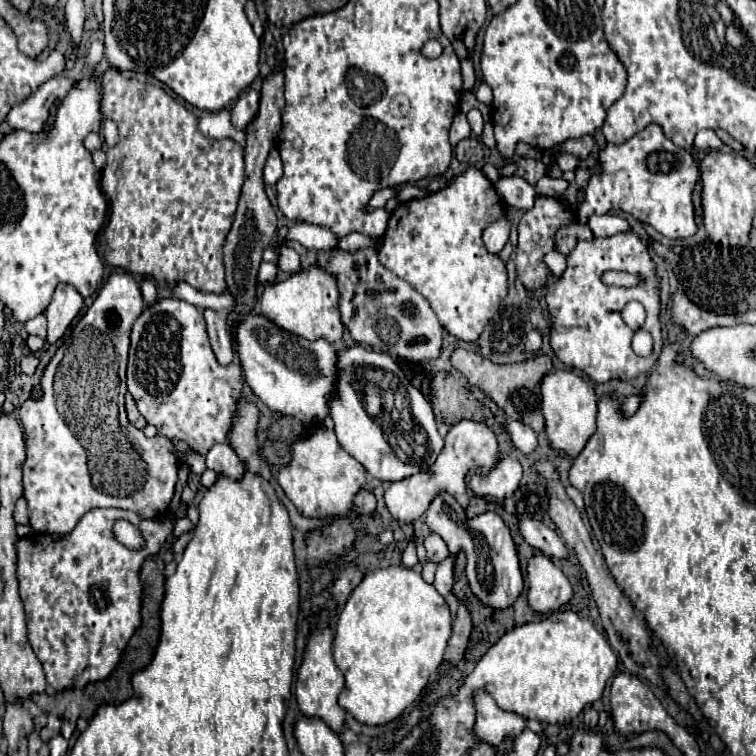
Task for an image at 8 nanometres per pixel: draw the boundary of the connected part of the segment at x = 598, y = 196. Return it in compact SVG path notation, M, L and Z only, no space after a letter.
M650 124L622 144L608 144L600 152L600 164L602 164L602 174L596 174L590 178L590 182L586 186L586 196L584 196L582 204L578 206L578 222L582 222L582 224L588 222L588 218L592 214L608 214L608 210L622 210L622 212L634 216L636 220L650 224L652 228L656 228L662 236L666 236L670 240L682 240L696 232L694 208L692 208L692 188L698 180L698 164L684 148L678 148L672 140L668 140L662 134L660 126Z

